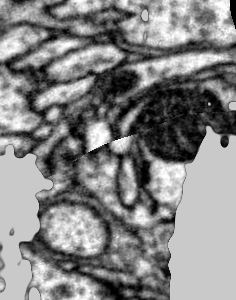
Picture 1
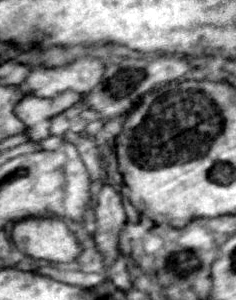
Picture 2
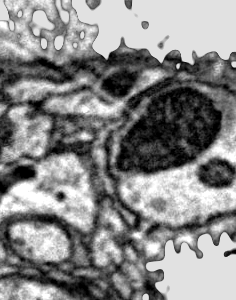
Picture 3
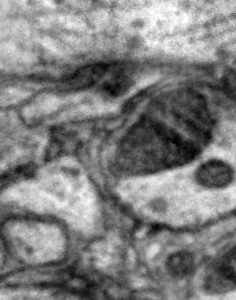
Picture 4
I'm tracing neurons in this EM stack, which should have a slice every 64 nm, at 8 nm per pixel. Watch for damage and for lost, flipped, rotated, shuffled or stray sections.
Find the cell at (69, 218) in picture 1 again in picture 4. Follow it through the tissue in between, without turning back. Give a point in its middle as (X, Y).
(37, 242)

